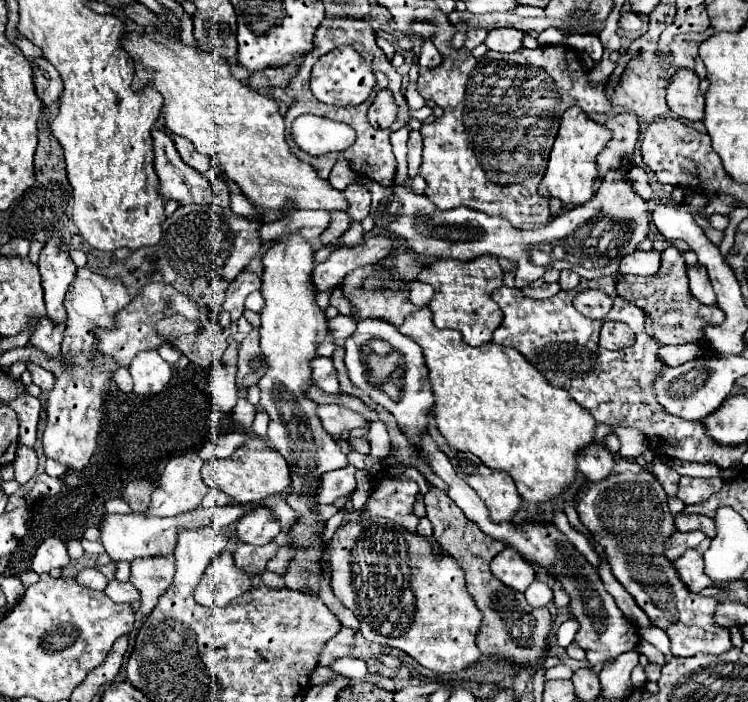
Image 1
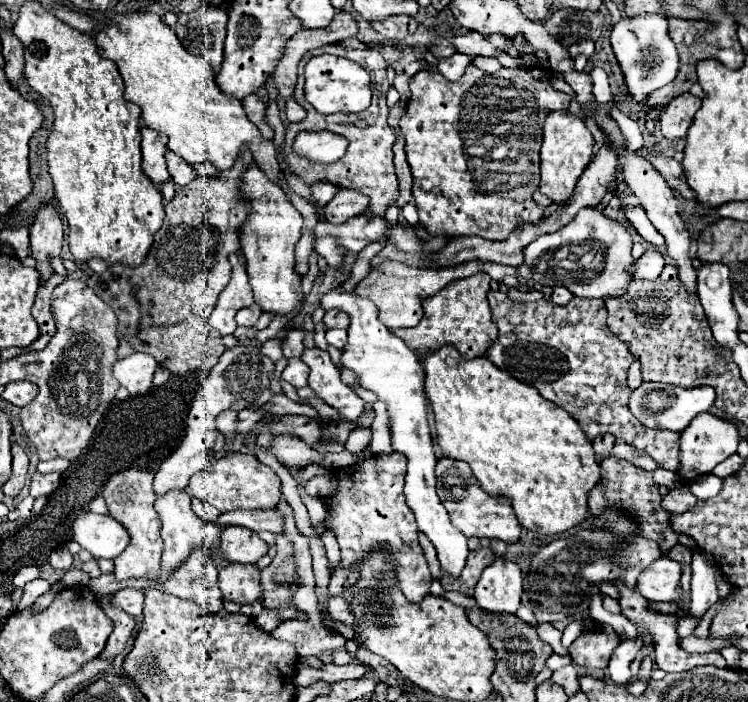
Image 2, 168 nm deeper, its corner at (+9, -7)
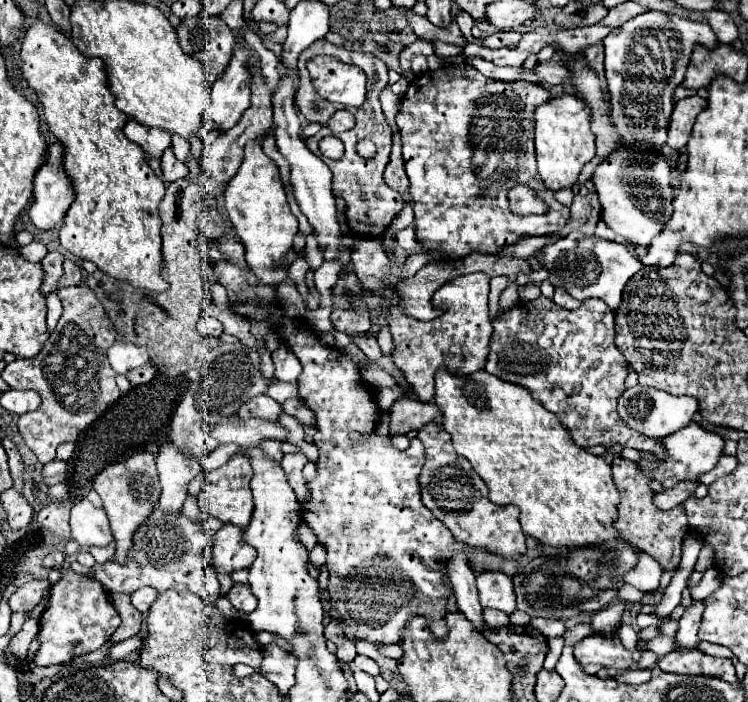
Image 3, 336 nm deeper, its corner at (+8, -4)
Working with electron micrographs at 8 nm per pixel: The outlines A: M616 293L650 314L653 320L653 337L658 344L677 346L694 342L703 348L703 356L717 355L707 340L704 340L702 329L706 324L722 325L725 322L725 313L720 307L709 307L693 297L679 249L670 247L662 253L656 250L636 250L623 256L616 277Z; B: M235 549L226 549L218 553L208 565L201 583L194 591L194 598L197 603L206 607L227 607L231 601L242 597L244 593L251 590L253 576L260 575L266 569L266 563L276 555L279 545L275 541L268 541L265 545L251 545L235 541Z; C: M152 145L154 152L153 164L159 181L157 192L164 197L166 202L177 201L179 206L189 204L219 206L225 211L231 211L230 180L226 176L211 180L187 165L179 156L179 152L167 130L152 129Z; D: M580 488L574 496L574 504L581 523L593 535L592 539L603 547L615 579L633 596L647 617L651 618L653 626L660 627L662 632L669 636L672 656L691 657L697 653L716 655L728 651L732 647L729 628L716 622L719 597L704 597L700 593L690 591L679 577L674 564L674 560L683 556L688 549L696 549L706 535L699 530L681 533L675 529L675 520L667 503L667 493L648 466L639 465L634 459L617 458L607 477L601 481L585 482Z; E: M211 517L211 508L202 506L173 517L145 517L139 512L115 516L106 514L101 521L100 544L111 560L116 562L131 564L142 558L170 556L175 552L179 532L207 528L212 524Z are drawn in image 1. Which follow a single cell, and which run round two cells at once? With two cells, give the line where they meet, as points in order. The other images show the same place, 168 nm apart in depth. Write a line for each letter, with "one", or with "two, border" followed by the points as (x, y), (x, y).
A: two, border (660, 253), (659, 265), (655, 272), (647, 276), (629, 273), (618, 275)
B: two, border (232, 551), (234, 562), (252, 576)
C: one
D: two, border (676, 530), (665, 541), (665, 555), (673, 560)
E: one

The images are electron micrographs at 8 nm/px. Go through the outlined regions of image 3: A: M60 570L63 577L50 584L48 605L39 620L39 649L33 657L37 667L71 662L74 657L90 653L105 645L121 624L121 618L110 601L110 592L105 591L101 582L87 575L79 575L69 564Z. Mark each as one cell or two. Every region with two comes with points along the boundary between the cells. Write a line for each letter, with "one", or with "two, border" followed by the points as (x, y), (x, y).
A: one

